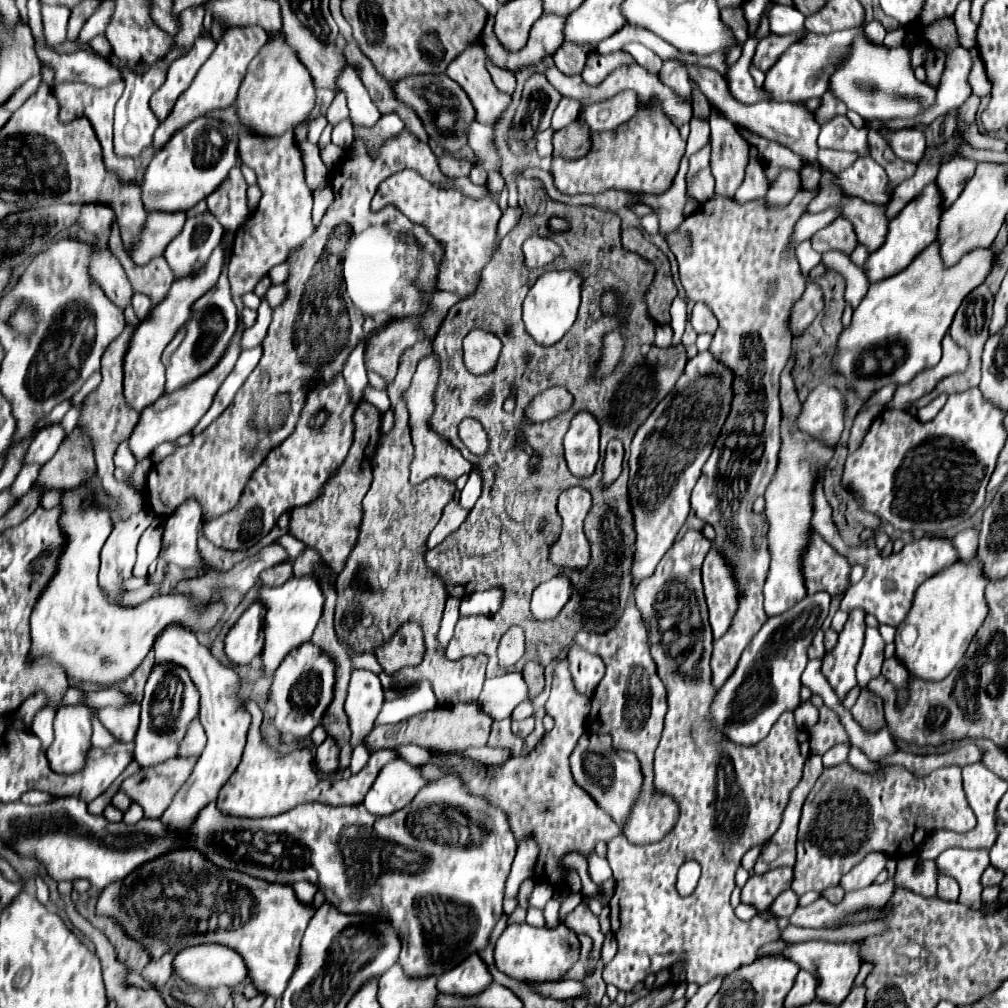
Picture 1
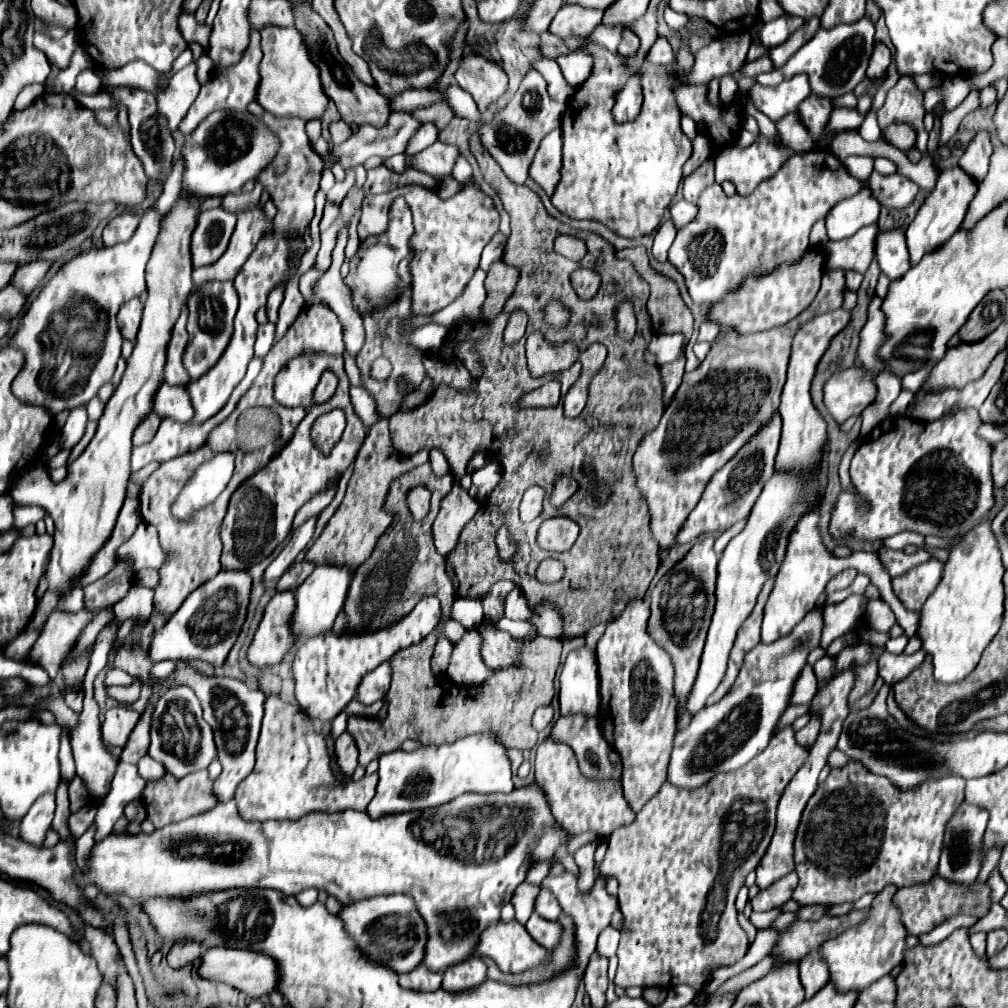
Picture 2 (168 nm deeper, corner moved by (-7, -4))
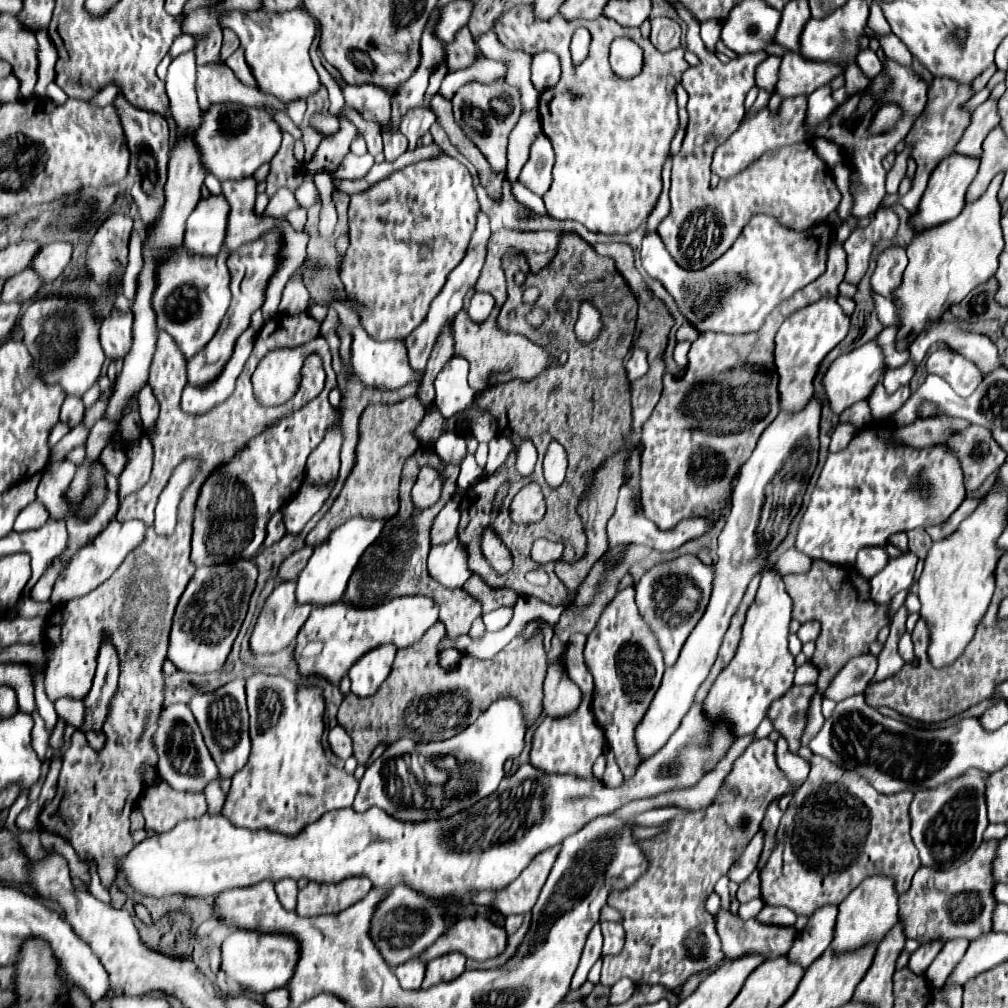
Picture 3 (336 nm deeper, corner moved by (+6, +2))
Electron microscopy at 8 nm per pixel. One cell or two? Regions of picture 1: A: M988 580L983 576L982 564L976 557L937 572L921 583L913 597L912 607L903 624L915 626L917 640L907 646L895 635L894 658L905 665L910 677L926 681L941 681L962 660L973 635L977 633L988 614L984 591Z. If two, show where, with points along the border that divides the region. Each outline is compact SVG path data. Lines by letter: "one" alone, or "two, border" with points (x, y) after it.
A: one

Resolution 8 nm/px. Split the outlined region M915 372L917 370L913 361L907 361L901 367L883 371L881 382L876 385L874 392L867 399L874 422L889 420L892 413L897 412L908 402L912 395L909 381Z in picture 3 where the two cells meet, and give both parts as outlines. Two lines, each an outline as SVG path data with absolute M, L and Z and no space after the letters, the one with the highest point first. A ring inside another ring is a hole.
M907 361L901 367L883 371L881 383L887 394L893 394L900 386L909 385L914 373L917 372L913 361Z
M878 383L876 388L874 388L874 392L867 399L874 422L889 420L892 413L897 412L903 404L908 402L912 395L911 391L911 386L905 384L900 386L895 393L889 395L882 383Z

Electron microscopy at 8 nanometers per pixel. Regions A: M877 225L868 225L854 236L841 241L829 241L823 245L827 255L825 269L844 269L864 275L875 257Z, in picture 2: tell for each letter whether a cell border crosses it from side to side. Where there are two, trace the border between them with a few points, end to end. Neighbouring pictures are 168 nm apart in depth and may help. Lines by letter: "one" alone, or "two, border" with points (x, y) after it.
A: one

